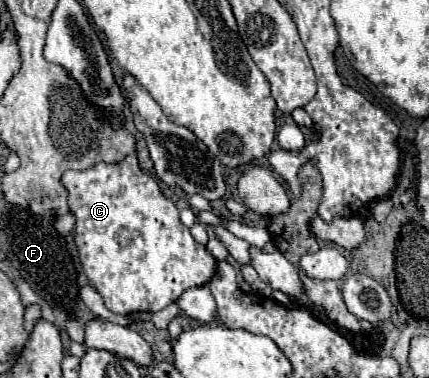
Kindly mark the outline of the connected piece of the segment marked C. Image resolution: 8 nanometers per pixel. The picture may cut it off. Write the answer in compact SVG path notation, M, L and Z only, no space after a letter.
M127 157L117 165L99 163L87 171L67 171L61 181L69 191L71 213L77 217L75 243L85 275L113 313L131 315L139 311L161 311L177 301L183 291L209 283L217 273L217 259L207 251L207 247L191 237L189 227L179 221L179 209L175 203L161 193L151 175L139 169L137 157Z

